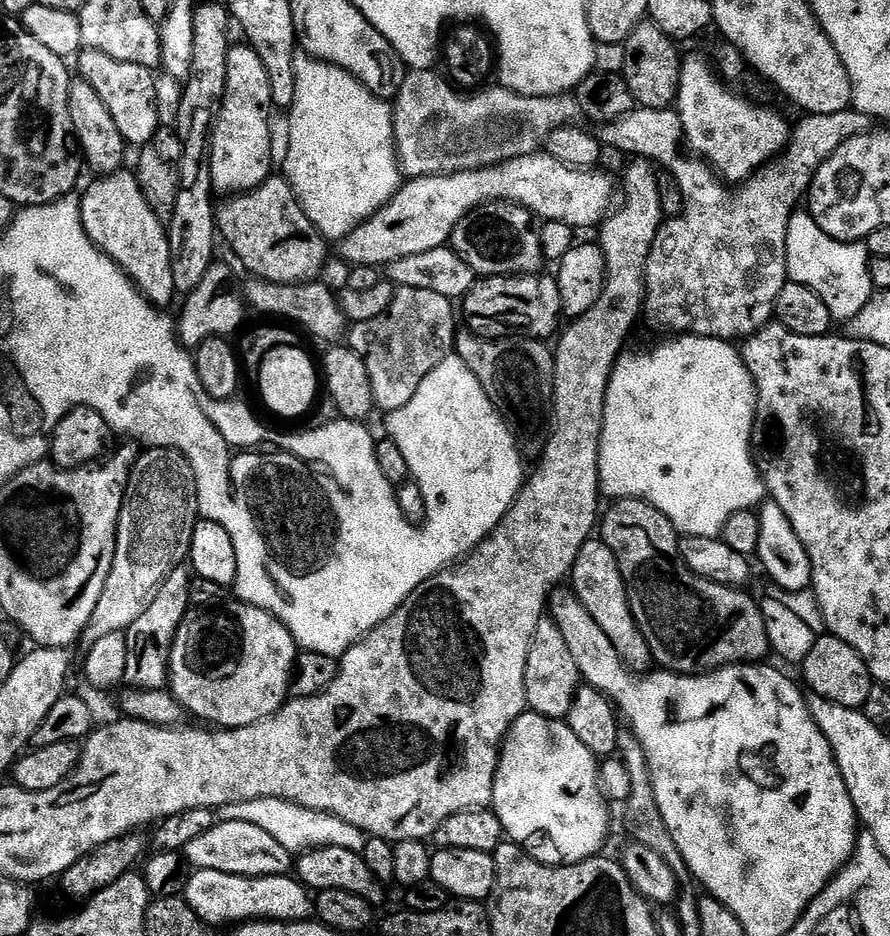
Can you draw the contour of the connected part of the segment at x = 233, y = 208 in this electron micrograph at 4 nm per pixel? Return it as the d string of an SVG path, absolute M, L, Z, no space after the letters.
M273 174L252 191L225 200L216 212L219 235L252 274L275 284L304 286L315 281L312 279L324 268L329 245L308 221L295 190L283 175Z

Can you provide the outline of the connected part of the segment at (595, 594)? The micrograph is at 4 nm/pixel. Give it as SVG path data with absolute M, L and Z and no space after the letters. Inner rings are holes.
M590 538L580 548L580 557L577 558L576 564L572 567L570 573L570 581L571 580L574 595L580 599L584 609L592 615L594 622L604 631L606 638L610 638L610 642L614 642L614 646L624 660L625 665L627 665L629 669L639 670L638 668L644 668L647 664L650 664L652 652L648 648L648 639L641 634L640 628L636 625L636 620L632 617L632 603L628 601L628 589L624 586L624 575L621 574L614 554L604 544L603 539Z

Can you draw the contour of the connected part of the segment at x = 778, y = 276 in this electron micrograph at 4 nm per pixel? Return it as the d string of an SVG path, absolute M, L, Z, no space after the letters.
M638 106L621 120L616 120L603 129L602 140L608 148L610 146L620 152L633 152L632 156L636 158L661 156L664 159L664 168L676 177L684 194L684 211L679 216L669 219L660 229L659 236L650 250L645 270L647 296L644 297L643 311L650 319L660 320L662 327L669 328L669 333L692 333L736 342L736 339L739 341L741 338L755 336L760 329L773 323L778 294L782 294L784 285L789 283L787 230L797 211L796 203L799 200L801 203L807 197L816 171L829 156L836 153L838 146L845 144L852 136L869 131L874 124L871 116L855 110L825 116L808 114L803 119L797 128L795 125L791 129L791 140L783 153L752 179L743 181L737 187L740 188L737 192L727 192L723 183L716 184L717 177L707 163L696 158L687 160L680 153L684 127L679 111Z

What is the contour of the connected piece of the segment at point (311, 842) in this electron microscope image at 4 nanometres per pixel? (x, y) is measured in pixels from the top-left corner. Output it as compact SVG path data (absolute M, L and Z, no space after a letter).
M262 798L261 800L251 800L245 804L233 804L230 808L230 816L233 820L241 820L258 826L258 830L270 834L270 838L274 838L274 842L278 842L292 854L300 854L313 848L341 848L356 852L359 844L365 843L366 840L364 833L354 826L342 822L342 818L331 816L325 812L306 810L297 804L289 804L287 800Z

